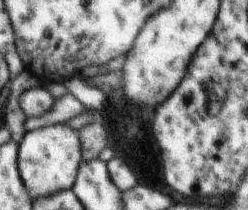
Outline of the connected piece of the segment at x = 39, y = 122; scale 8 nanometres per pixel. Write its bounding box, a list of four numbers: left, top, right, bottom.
[24,94,85,132]

